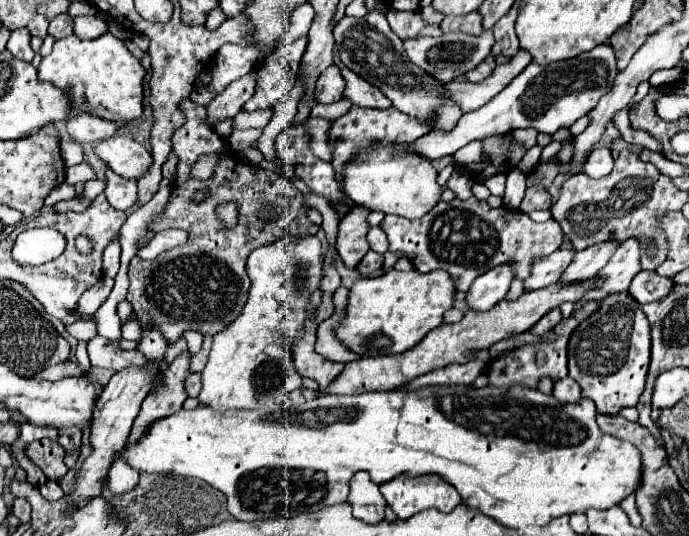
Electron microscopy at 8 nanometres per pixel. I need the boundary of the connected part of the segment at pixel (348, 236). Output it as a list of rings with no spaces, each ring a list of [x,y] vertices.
[[[356,206],[350,210],[350,214],[346,214],[340,220],[336,250],[342,262],[346,264],[346,268],[354,268],[370,250],[368,240],[366,240],[366,234],[368,234],[366,216],[368,216],[368,210],[362,206]]]

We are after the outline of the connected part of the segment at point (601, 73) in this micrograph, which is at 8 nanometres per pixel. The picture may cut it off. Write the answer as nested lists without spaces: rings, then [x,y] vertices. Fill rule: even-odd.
[[[610,44],[596,46],[594,50],[562,60],[552,62],[548,66],[538,66],[530,62],[530,66],[518,74],[496,98],[492,98],[482,108],[464,114],[452,130],[432,130],[424,138],[406,146],[406,152],[420,154],[428,160],[438,160],[444,156],[452,156],[462,146],[484,140],[496,134],[508,134],[516,128],[536,128],[544,134],[554,134],[560,128],[570,128],[578,118],[586,116],[596,102],[608,94],[614,84],[618,70],[616,70],[616,56]]]

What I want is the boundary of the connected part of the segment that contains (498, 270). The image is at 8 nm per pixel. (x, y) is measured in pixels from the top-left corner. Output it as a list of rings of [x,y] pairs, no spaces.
[[[496,266],[482,276],[478,276],[470,290],[466,292],[466,304],[474,312],[486,312],[492,306],[496,306],[500,300],[504,300],[508,286],[512,282],[512,266]]]

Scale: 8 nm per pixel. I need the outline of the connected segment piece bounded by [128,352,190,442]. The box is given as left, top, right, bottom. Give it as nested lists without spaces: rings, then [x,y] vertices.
[[[190,352],[178,356],[170,364],[170,368],[164,372],[164,384],[158,386],[156,390],[152,390],[144,398],[140,414],[134,420],[132,434],[130,434],[128,442],[138,442],[144,436],[144,430],[148,430],[152,420],[160,420],[166,414],[172,414],[182,408],[182,404],[186,400],[184,380],[190,374],[188,364],[190,364]]]

